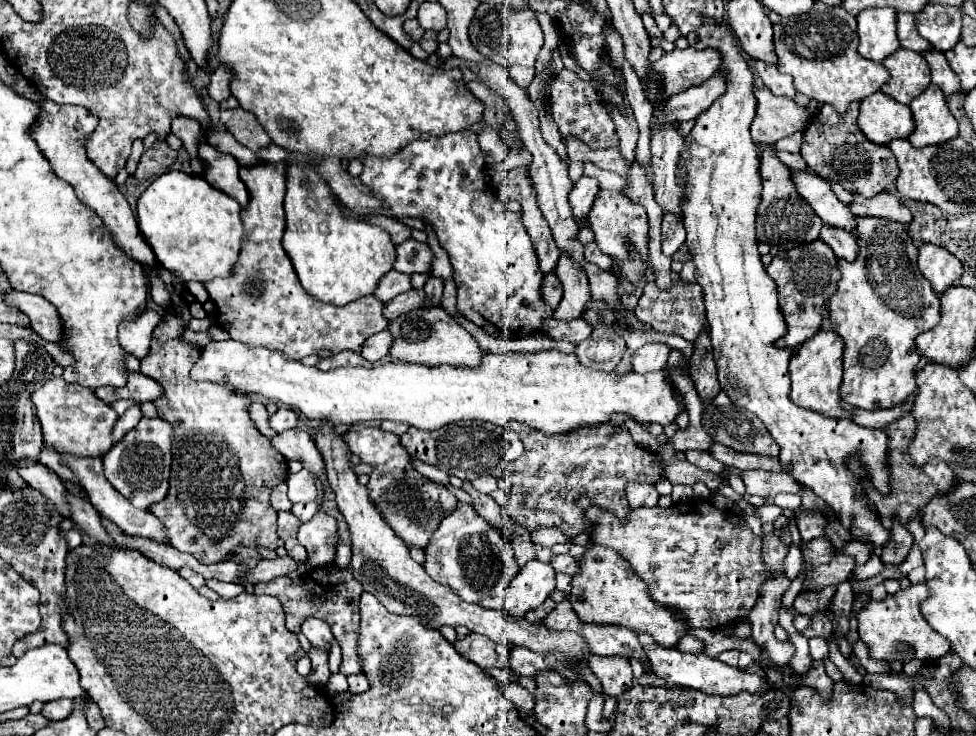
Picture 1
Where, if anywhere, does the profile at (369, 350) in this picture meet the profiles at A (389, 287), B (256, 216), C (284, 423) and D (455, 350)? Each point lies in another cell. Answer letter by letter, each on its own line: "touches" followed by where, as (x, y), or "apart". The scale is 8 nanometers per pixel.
A: apart
B: touches (370, 336)
C: apart
D: touches (391, 339)

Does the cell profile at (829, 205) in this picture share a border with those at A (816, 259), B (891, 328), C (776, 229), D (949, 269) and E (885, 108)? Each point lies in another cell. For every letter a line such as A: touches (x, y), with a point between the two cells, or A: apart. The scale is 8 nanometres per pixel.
A: apart
B: touches (854, 225)
C: touches (802, 197)
D: apart
E: apart

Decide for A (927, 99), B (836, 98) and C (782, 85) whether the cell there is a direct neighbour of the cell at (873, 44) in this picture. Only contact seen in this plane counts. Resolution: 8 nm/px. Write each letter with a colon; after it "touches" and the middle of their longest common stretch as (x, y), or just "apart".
A: apart
B: touches (857, 45)
C: apart

